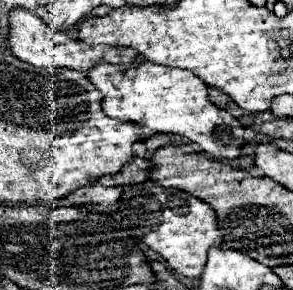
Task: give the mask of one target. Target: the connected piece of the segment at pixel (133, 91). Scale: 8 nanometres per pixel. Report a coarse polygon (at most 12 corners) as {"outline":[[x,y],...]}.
{"outline":[[188,70],[88,72],[104,114],[180,134],[214,158],[244,130]]}

